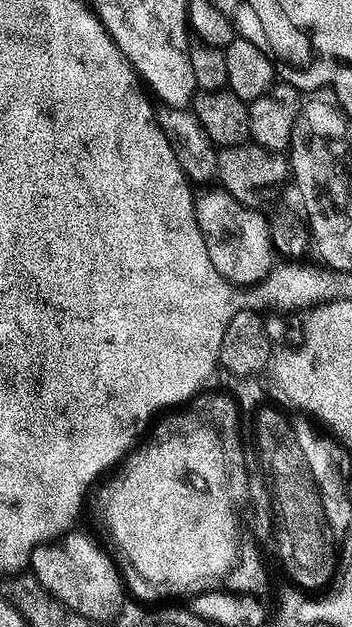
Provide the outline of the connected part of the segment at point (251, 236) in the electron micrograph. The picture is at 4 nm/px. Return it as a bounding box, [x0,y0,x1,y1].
[194,187,276,285]

